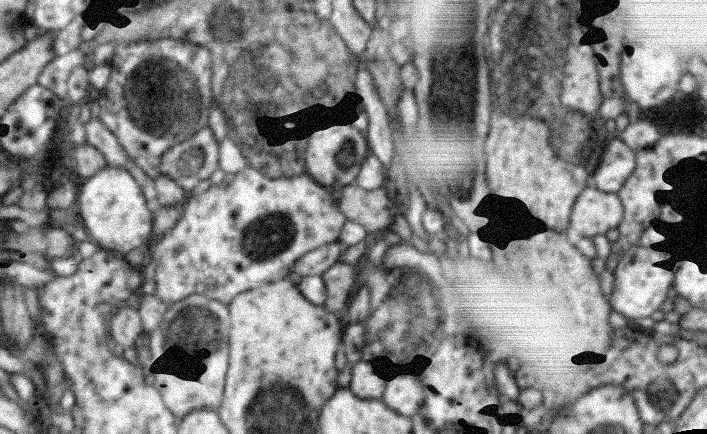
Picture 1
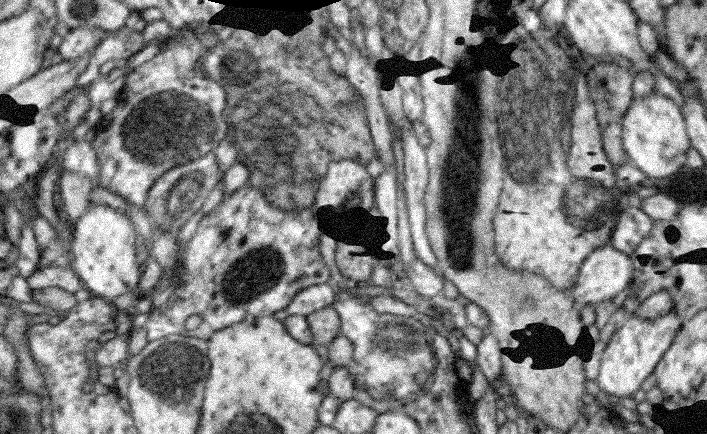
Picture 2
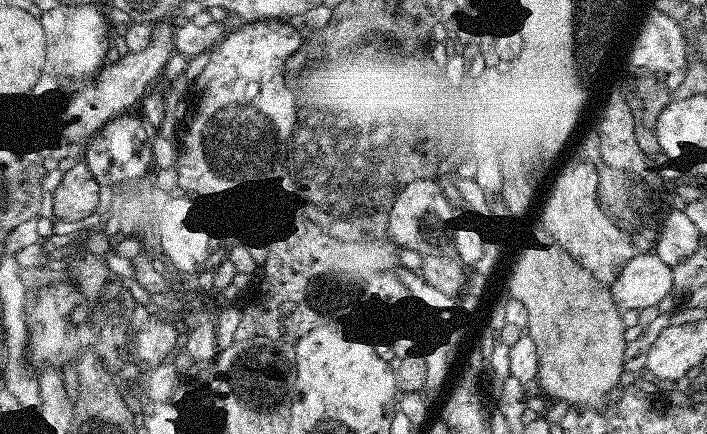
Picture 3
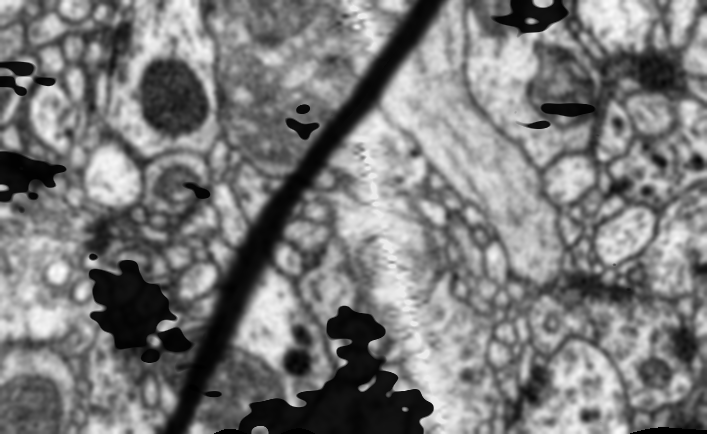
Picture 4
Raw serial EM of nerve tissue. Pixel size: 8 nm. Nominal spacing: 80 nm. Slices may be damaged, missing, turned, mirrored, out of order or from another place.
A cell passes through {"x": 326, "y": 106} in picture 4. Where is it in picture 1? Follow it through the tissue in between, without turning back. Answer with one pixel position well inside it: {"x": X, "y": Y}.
{"x": 280, "y": 69}

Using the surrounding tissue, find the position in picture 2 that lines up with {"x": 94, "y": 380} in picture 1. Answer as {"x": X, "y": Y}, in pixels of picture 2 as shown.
{"x": 73, "y": 398}

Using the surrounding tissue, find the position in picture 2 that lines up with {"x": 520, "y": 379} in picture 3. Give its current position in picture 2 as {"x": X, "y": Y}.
{"x": 490, "y": 378}

